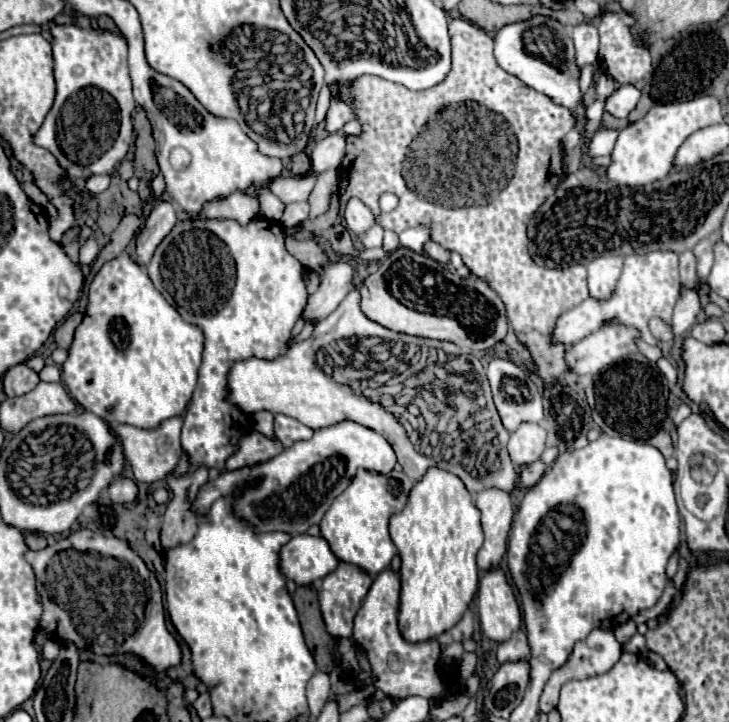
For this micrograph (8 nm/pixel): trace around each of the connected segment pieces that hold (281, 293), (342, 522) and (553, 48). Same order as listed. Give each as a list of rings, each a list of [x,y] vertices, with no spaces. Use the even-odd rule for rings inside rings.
[[[254,216],[246,226],[236,220],[216,220],[216,218],[188,218],[176,222],[170,234],[156,248],[146,272],[154,288],[178,310],[178,314],[204,332],[204,362],[200,366],[198,384],[184,416],[182,426],[182,450],[188,456],[190,472],[198,466],[206,466],[210,476],[224,470],[226,460],[238,450],[240,440],[252,430],[250,416],[238,406],[228,402],[228,372],[234,362],[248,358],[278,358],[282,346],[288,342],[294,324],[306,306],[306,286],[302,280],[302,264],[284,246],[284,228],[280,222]]]
[[[358,470],[350,486],[332,502],[320,522],[321,535],[336,558],[348,564],[356,564],[360,570],[370,574],[370,578],[386,570],[396,554],[396,546],[388,534],[388,520],[392,514],[402,512],[412,486],[414,482],[404,472],[392,470],[390,474],[378,474]]]
[[[534,16],[526,22],[508,24],[502,30],[498,30],[494,44],[496,44],[494,56],[508,74],[514,74],[524,84],[550,96],[556,104],[566,106],[576,116],[584,116],[582,92],[578,88],[580,74],[574,64],[574,42],[568,32],[568,26],[562,26],[554,18]],[[544,24],[546,24],[546,38],[544,38]]]

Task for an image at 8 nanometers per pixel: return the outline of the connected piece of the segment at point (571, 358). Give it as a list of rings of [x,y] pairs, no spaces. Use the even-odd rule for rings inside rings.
[[[602,326],[564,352],[564,360],[574,374],[596,374],[600,368],[636,352],[638,332],[626,326]]]

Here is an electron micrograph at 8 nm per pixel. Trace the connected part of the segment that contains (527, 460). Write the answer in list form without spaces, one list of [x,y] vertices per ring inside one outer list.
[[[522,422],[520,428],[510,436],[508,454],[516,466],[528,466],[544,452],[546,430],[532,422]]]

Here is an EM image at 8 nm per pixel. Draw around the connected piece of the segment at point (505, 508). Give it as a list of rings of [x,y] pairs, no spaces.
[[[492,488],[476,494],[474,504],[482,514],[482,530],[484,530],[484,544],[478,550],[476,562],[480,570],[494,570],[498,568],[506,552],[508,532],[514,514],[512,500],[510,494]]]

